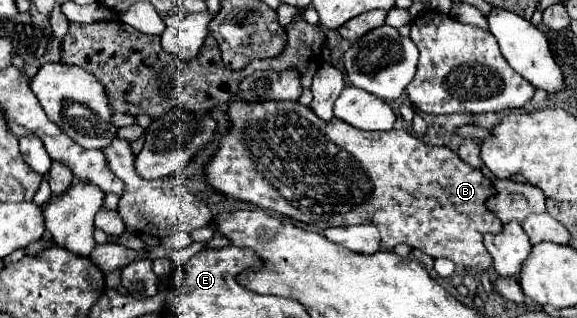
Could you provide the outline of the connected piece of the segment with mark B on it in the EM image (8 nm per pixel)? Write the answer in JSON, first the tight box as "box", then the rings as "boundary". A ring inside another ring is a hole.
{"box":[204,100,502,270],"boundary":[[[266,100],[266,102],[230,102],[230,108],[228,108],[228,118],[230,118],[230,128],[228,132],[220,138],[220,144],[218,144],[218,150],[216,154],[208,160],[208,164],[204,166],[204,178],[206,178],[206,184],[226,196],[226,198],[236,198],[236,200],[242,200],[242,202],[248,202],[248,204],[254,204],[254,206],[260,206],[260,208],[266,208],[266,210],[272,210],[272,212],[278,212],[278,214],[286,214],[288,218],[292,220],[298,220],[298,222],[304,222],[304,224],[310,224],[310,226],[316,226],[320,230],[326,230],[326,228],[332,228],[332,226],[352,226],[352,224],[360,224],[360,222],[366,222],[366,220],[374,220],[380,228],[380,234],[382,234],[382,248],[384,250],[392,250],[396,244],[408,244],[410,248],[418,248],[422,250],[424,254],[432,256],[432,258],[448,258],[452,260],[454,264],[458,266],[464,266],[464,268],[474,268],[474,270],[488,270],[492,266],[492,260],[490,260],[490,254],[486,252],[484,248],[484,242],[482,242],[482,234],[486,232],[500,232],[502,228],[502,222],[498,220],[498,216],[494,216],[494,212],[490,212],[484,204],[486,204],[486,198],[490,196],[492,188],[490,188],[490,180],[476,168],[464,164],[456,152],[452,152],[448,146],[430,146],[418,138],[414,138],[412,134],[408,134],[406,130],[390,130],[390,132],[362,132],[358,128],[350,128],[350,124],[342,124],[342,120],[338,118],[332,118],[332,120],[322,120],[318,118],[308,106],[302,106],[300,102],[288,102],[288,100],[282,100],[282,102],[276,102],[276,100]]]}

